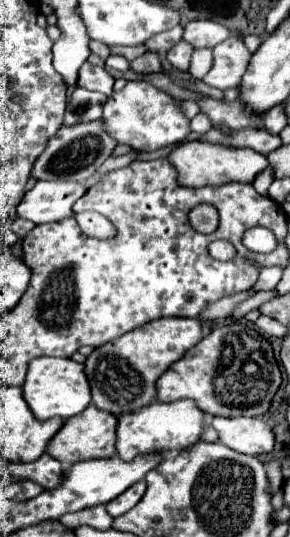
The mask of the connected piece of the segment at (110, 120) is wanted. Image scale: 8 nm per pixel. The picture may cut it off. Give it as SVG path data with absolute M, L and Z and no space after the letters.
M144 80L138 82L138 86L124 86L112 94L104 104L102 122L104 130L116 138L116 144L128 144L136 152L154 152L174 146L192 134L190 120L176 108L176 100Z

